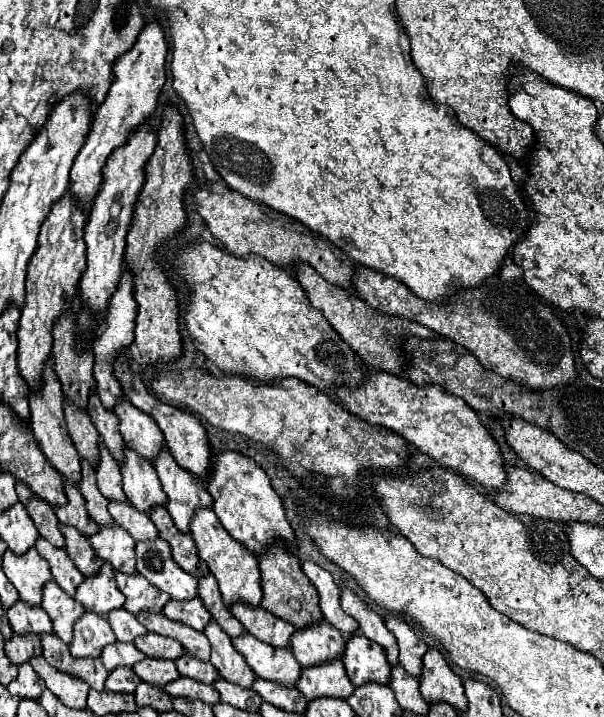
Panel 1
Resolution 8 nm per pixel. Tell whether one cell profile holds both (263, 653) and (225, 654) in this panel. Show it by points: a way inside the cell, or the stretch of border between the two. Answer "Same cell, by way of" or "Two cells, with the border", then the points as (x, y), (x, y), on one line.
Two cells, with the border (232, 639), (233, 647), (242, 656), (244, 656), (244, 660), (246, 660), (248, 666), (252, 669), (252, 672), (254, 672), (257, 678)

